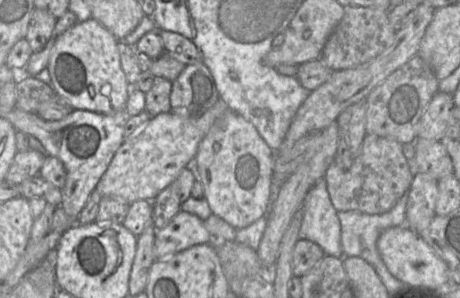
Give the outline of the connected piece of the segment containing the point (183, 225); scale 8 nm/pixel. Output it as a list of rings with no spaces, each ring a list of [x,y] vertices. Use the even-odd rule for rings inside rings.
[[[180,210],[173,219],[155,233],[155,260],[167,257],[194,245],[212,243],[212,236],[198,216]]]

